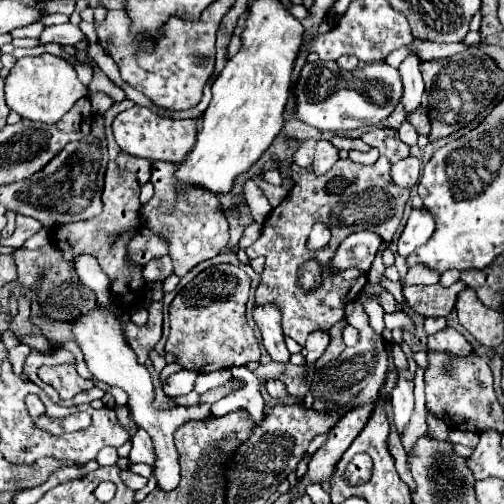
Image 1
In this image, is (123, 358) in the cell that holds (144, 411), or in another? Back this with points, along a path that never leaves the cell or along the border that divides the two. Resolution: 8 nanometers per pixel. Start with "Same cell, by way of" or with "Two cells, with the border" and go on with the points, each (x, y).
Same cell, by way of (139, 385)

